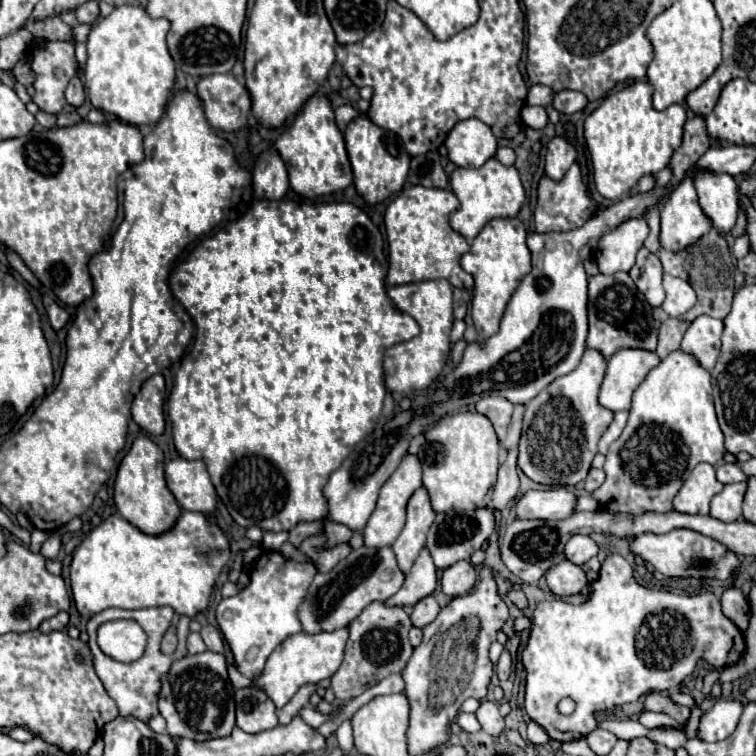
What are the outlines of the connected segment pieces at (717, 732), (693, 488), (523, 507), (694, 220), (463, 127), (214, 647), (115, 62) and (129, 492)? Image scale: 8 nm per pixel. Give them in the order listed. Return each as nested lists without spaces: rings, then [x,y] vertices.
[[[716,700],[710,712],[700,718],[698,738],[706,742],[718,742],[728,738],[742,716],[744,704],[740,700]]]
[[[698,464],[674,498],[674,510],[684,514],[708,514],[710,500],[724,488],[716,480],[712,464]]]
[[[566,486],[550,490],[530,490],[516,502],[518,518],[562,520],[576,512],[576,494]]]
[[[686,176],[670,194],[662,212],[660,244],[668,250],[680,250],[696,242],[712,228],[712,220],[698,204],[692,178]]]
[[[476,118],[458,122],[452,128],[452,132],[448,132],[444,144],[448,150],[448,158],[456,166],[472,166],[472,168],[478,168],[488,158],[492,158],[498,148],[492,130]]]
[[[210,624],[204,626],[200,630],[200,636],[202,636],[202,640],[204,640],[204,644],[206,644],[208,650],[212,650],[212,652],[224,652],[222,636],[220,636],[220,632],[214,626],[210,626]]]
[[[122,4],[100,20],[88,34],[84,84],[94,108],[118,116],[132,126],[156,124],[164,114],[174,86],[174,60],[166,46],[170,22],[150,18],[144,6]]]
[[[138,436],[126,456],[122,458],[118,472],[116,472],[116,482],[114,482],[114,502],[120,512],[130,524],[140,528],[146,534],[160,534],[172,528],[180,514],[180,506],[172,492],[166,486],[164,480],[164,454],[162,450],[148,438],[148,436]]]

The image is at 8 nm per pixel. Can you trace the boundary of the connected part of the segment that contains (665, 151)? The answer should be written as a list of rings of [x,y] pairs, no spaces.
[[[632,82],[608,94],[584,122],[584,138],[594,164],[594,184],[604,198],[620,200],[644,174],[664,170],[672,152],[682,142],[682,128],[686,122],[684,106],[672,104],[666,110],[654,110],[652,92],[654,88],[650,82]]]

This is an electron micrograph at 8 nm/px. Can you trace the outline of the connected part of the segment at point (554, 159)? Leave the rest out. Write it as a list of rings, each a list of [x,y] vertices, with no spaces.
[[[554,136],[548,142],[546,150],[546,174],[554,180],[560,180],[564,172],[574,164],[576,148],[566,136]]]

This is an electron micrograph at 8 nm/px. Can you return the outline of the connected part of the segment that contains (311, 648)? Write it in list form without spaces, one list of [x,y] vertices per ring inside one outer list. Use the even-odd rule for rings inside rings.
[[[342,626],[332,632],[318,632],[318,634],[308,634],[308,632],[298,632],[290,638],[286,638],[268,658],[264,672],[260,678],[254,680],[256,686],[260,686],[268,698],[276,704],[276,708],[282,708],[302,684],[308,682],[322,682],[324,678],[330,678],[342,664],[344,658],[344,646],[348,640],[348,626]]]

